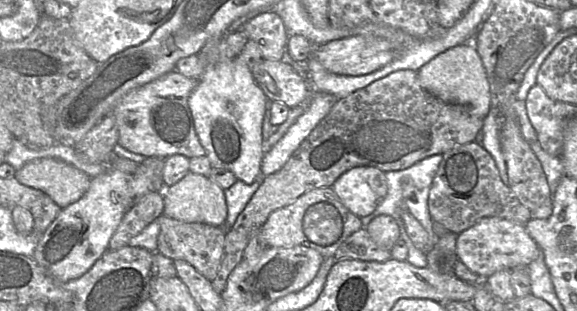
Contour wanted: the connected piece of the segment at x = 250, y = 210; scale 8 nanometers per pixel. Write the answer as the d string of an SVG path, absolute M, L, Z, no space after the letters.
M401 70L374 81L349 96L338 99L327 116L290 156L277 172L264 177L261 186L237 217L234 225L226 231L224 252L218 273L211 281L214 290L221 294L234 268L244 258L244 250L250 239L261 230L269 215L305 192L315 188L332 187L346 171L357 166L372 166L383 172L404 170L435 154L479 139L484 118L473 115L466 107L441 101L421 87L417 71Z

